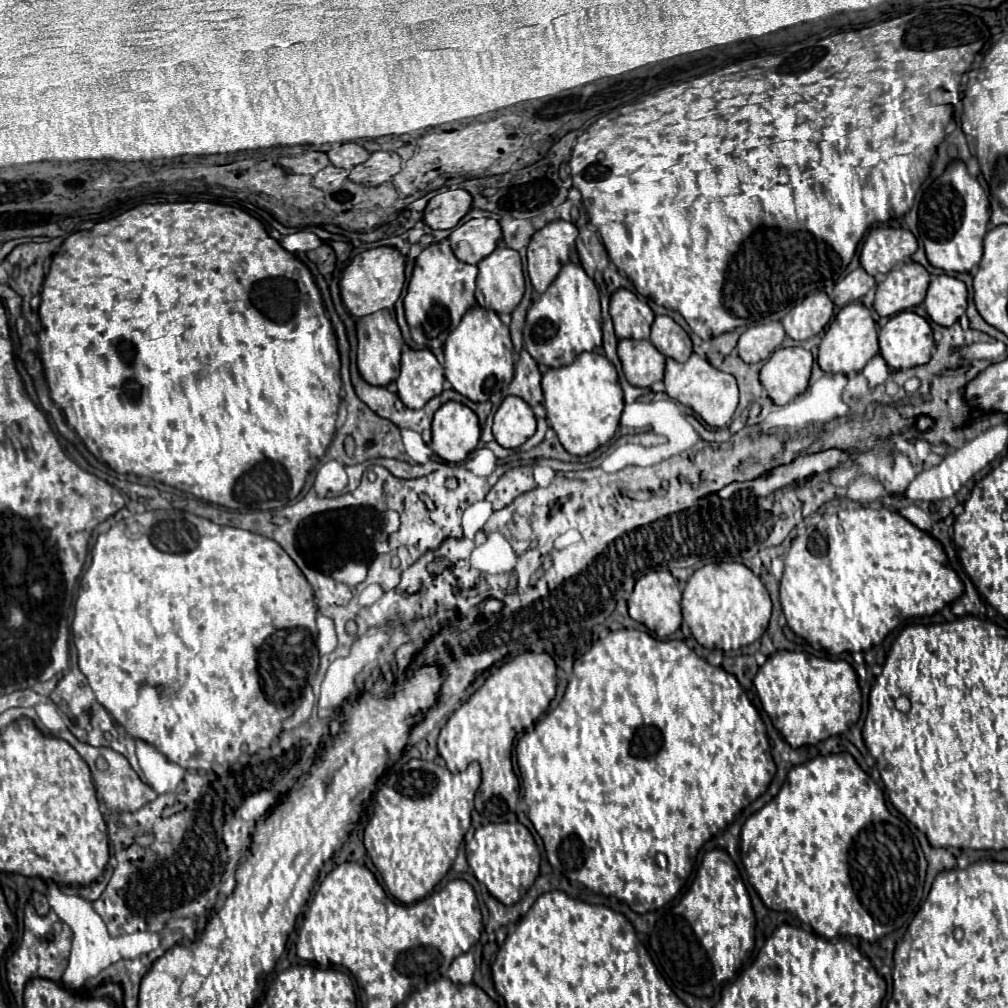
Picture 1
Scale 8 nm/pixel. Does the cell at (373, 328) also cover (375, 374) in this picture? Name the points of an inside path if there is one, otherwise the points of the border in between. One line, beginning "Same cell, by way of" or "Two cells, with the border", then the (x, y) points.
Same cell, by way of (370, 361), (370, 373)

